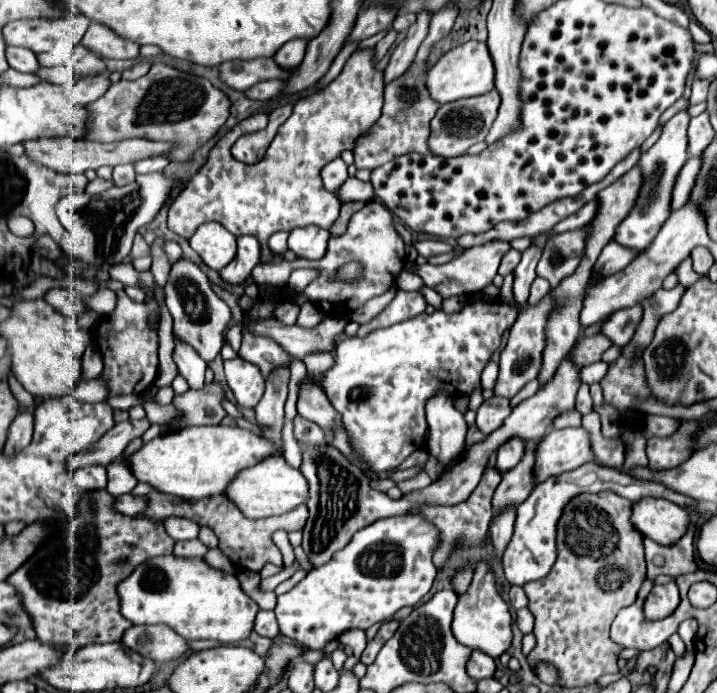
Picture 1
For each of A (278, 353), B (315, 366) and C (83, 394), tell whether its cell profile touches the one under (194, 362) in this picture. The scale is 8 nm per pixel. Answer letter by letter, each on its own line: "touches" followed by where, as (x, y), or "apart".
A: apart
B: apart
C: apart

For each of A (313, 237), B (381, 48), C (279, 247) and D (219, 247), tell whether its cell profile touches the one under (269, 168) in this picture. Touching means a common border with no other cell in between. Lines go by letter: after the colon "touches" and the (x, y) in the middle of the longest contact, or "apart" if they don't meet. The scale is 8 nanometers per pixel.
A: touches (308, 225)
B: touches (372, 56)
C: touches (268, 239)
D: touches (217, 223)

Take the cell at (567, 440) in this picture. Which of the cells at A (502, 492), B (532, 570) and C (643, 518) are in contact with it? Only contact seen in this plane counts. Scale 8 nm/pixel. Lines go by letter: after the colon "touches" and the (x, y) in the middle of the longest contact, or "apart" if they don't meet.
A: touches (534, 462)
B: touches (565, 471)
C: apart

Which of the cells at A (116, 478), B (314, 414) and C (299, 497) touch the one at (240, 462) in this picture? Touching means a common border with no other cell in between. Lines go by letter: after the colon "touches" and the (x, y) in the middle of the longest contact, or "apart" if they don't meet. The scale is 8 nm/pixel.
A: touches (131, 471)
B: apart
C: touches (246, 468)

